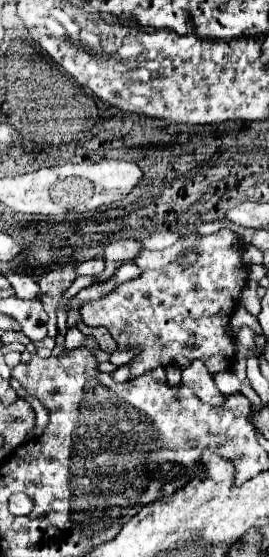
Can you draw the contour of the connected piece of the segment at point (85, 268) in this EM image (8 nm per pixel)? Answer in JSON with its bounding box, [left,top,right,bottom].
[77,257,105,277]

